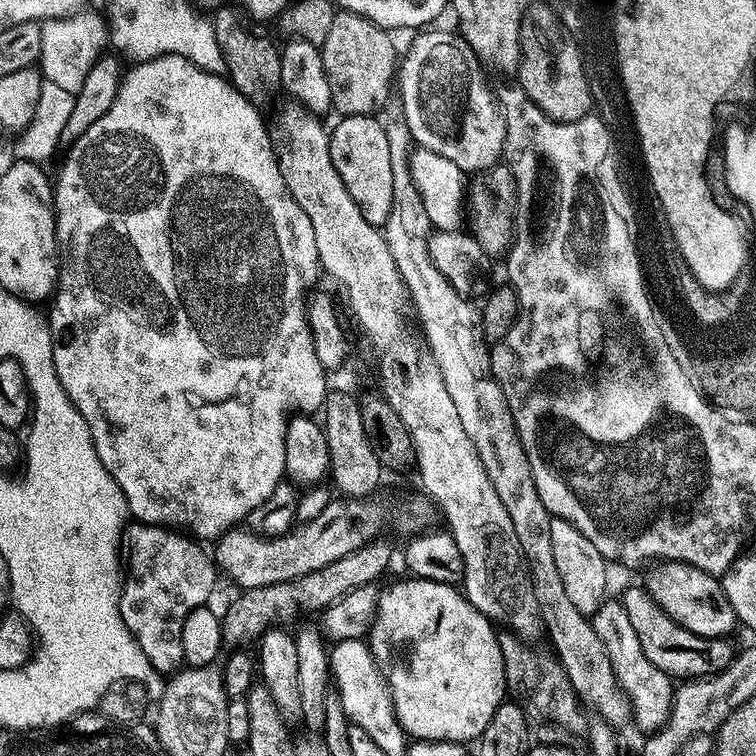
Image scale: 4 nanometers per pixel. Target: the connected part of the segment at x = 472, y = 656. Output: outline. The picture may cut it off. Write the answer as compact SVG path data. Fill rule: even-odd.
M407 578L400 580L397 584L392 584L388 589L379 593L376 602L376 617L372 620L372 629L367 634L366 643L372 649L372 657L380 667L380 675L384 677L390 694L392 695L392 705L396 711L396 717L400 725L404 727L405 733L416 740L449 740L464 744L479 741L482 730L486 730L486 725L490 723L490 718L494 718L494 710L498 710L500 704L506 700L506 674L504 673L504 659L500 649L500 637L492 621L484 617L478 609L468 600L459 587L434 582L433 580L418 580Z

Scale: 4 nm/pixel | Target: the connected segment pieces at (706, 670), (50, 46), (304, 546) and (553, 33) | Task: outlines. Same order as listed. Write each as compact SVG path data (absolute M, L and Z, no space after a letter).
M647 587L628 588L622 595L622 603L634 631L638 633L638 643L642 646L646 658L658 666L658 670L673 678L710 677L723 671L734 657L734 649L724 638L706 638L678 626L674 618L666 614L666 610L659 608L648 593Z
M81 10L70 16L59 16L57 20L45 20L40 24L42 30L42 50L38 67L47 83L68 94L82 90L82 82L96 65L96 61L105 55L110 44L110 29L105 17L96 12Z
M338 498L333 499L309 524L293 527L283 536L257 536L255 532L244 526L237 526L224 533L215 541L214 563L221 573L224 572L237 584L237 589L257 588L258 586L274 586L278 582L290 582L294 578L302 578L311 572L320 572L322 566L330 566L330 562L338 562L338 558L346 558L354 554L362 546L381 535L380 527L388 520L388 512L375 498Z
M529 3L520 22L519 87L550 119L578 122L593 111L590 88L584 88L580 49L561 27L559 15L544 4Z

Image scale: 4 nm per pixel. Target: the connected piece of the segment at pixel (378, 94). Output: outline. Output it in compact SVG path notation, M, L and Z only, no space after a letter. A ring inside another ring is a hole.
M337 11L326 42L319 45L319 49L330 82L332 107L340 116L370 116L377 111L375 108L387 102L398 70L398 52L396 56L396 48L388 36L391 35L385 29L365 16Z

